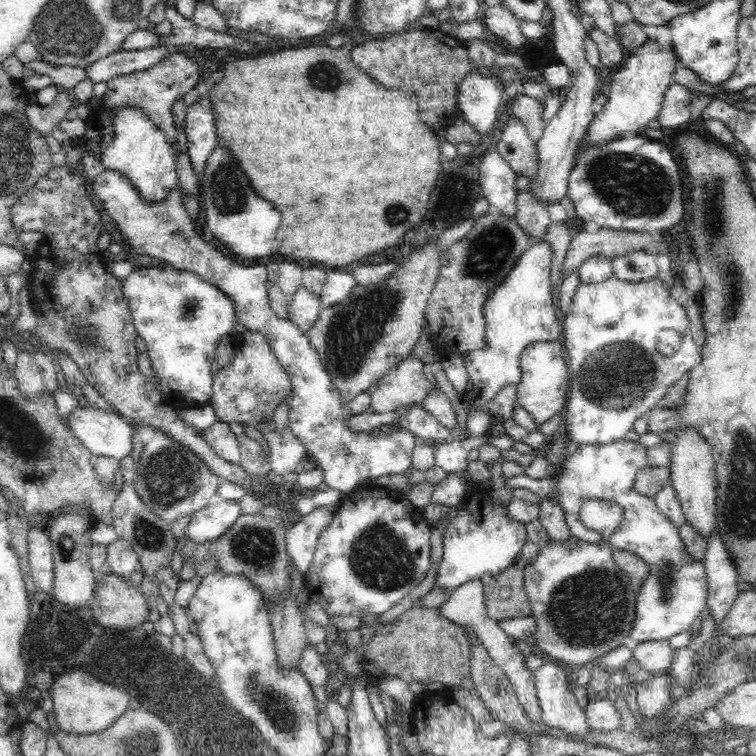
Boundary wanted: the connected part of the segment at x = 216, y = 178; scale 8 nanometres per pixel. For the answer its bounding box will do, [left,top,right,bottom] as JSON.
[199,142,280,258]

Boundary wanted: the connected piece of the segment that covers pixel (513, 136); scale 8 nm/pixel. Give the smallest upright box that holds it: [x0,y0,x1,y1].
[496,116,539,183]

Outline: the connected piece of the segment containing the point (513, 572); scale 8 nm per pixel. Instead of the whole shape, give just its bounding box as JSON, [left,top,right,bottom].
[482,553,531,621]

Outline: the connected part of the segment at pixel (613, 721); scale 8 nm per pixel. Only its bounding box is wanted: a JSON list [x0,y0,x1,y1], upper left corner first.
[584,698,622,733]

